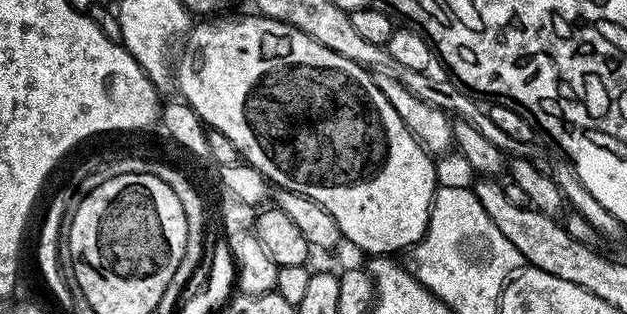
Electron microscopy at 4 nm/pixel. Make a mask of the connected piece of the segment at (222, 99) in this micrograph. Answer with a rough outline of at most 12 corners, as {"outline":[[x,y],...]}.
{"outline":[[206,19],[176,89],[369,255],[417,245],[435,162],[363,66]]}

